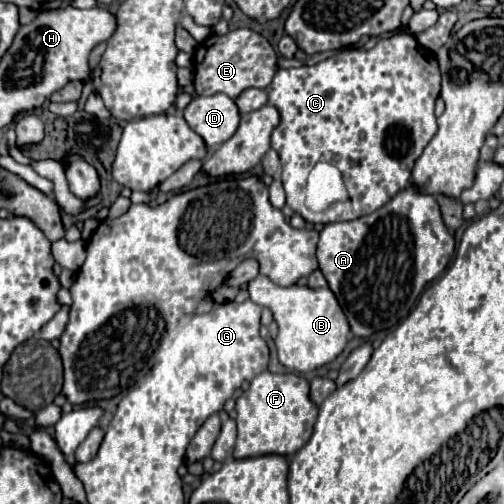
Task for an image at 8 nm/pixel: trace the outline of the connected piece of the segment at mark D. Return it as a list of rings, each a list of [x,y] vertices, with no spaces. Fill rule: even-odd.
[[[216,93],[210,97],[194,97],[184,109],[184,119],[208,147],[216,149],[234,135],[240,113],[228,95]]]

